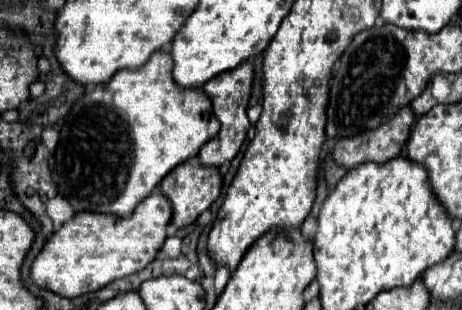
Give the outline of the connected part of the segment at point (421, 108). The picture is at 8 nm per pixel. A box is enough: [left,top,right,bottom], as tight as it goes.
[412,88,440,116]

